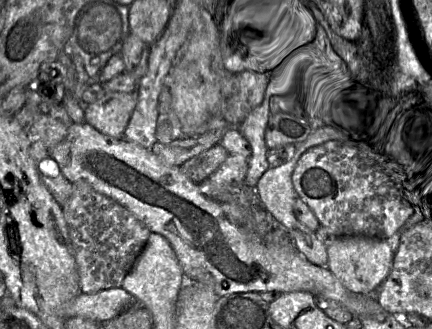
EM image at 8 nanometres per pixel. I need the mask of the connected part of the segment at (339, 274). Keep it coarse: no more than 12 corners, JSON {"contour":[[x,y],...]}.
{"contour":[[336,237],[327,268],[348,290],[379,289],[395,256],[386,239]]}

